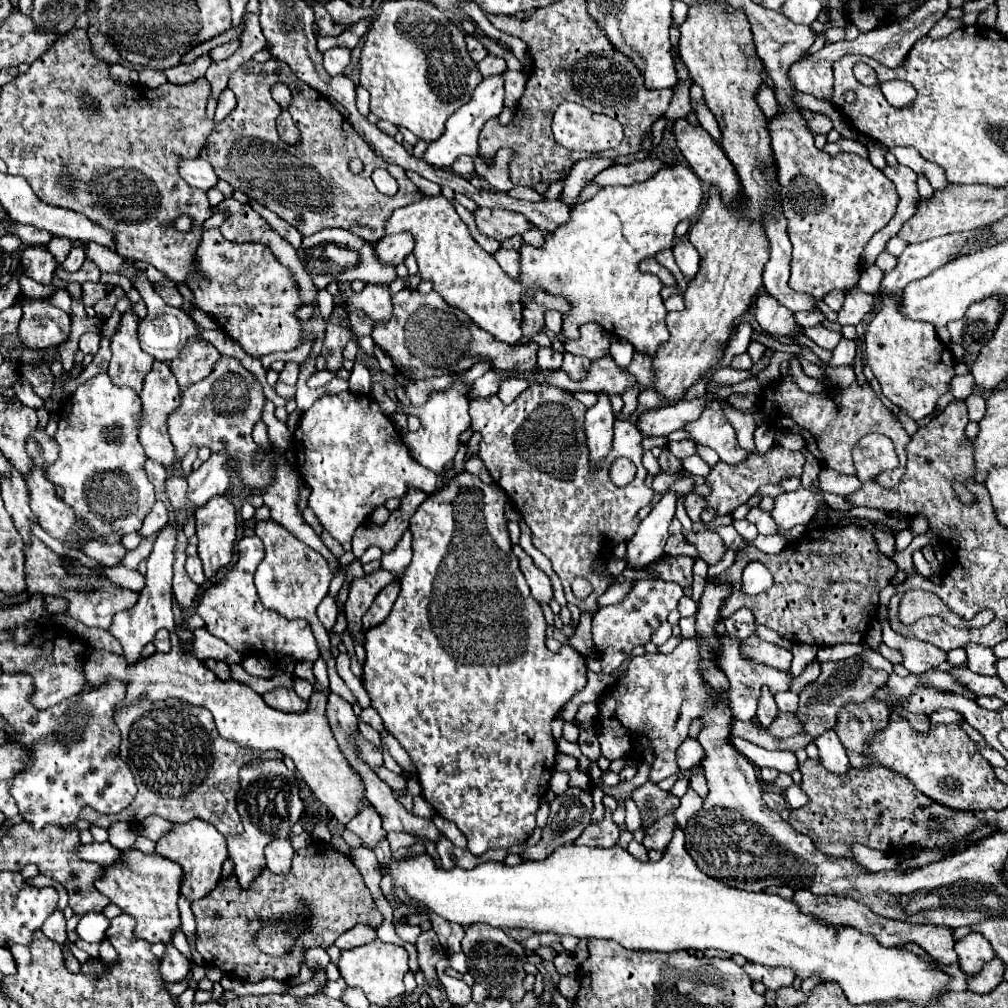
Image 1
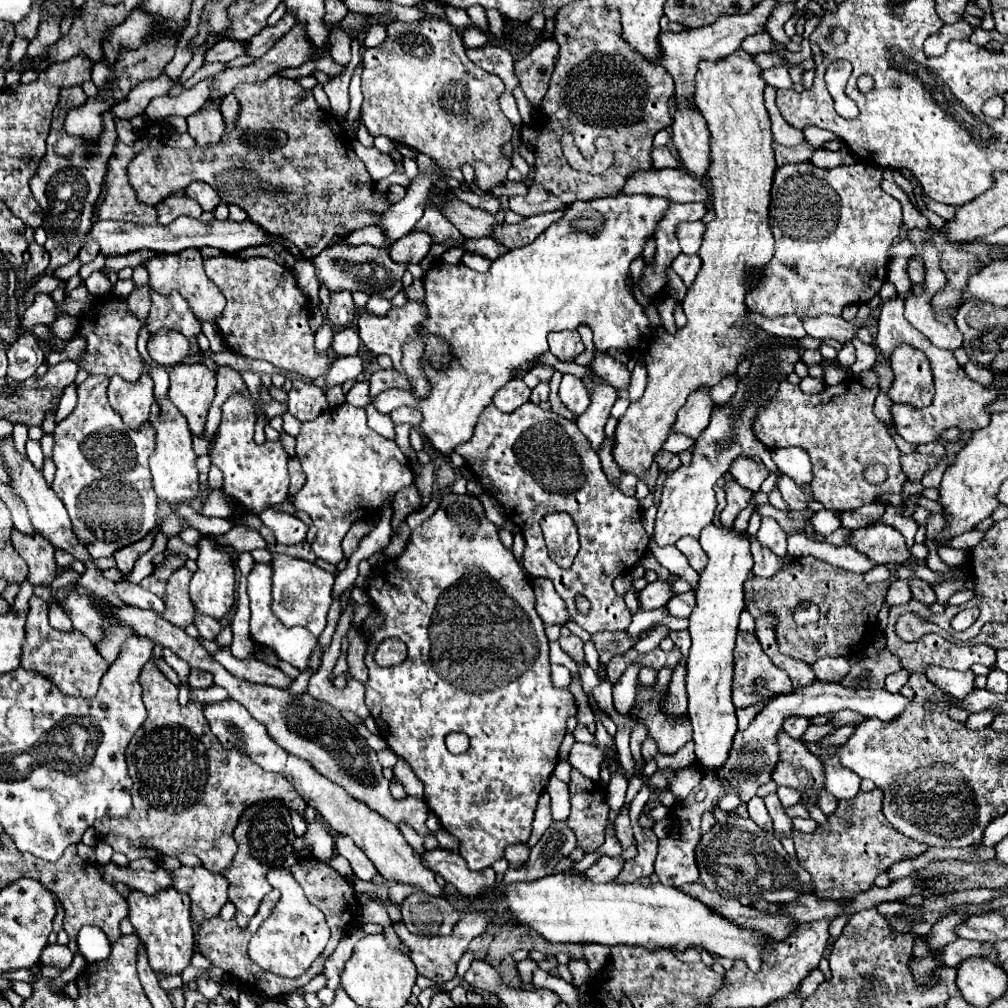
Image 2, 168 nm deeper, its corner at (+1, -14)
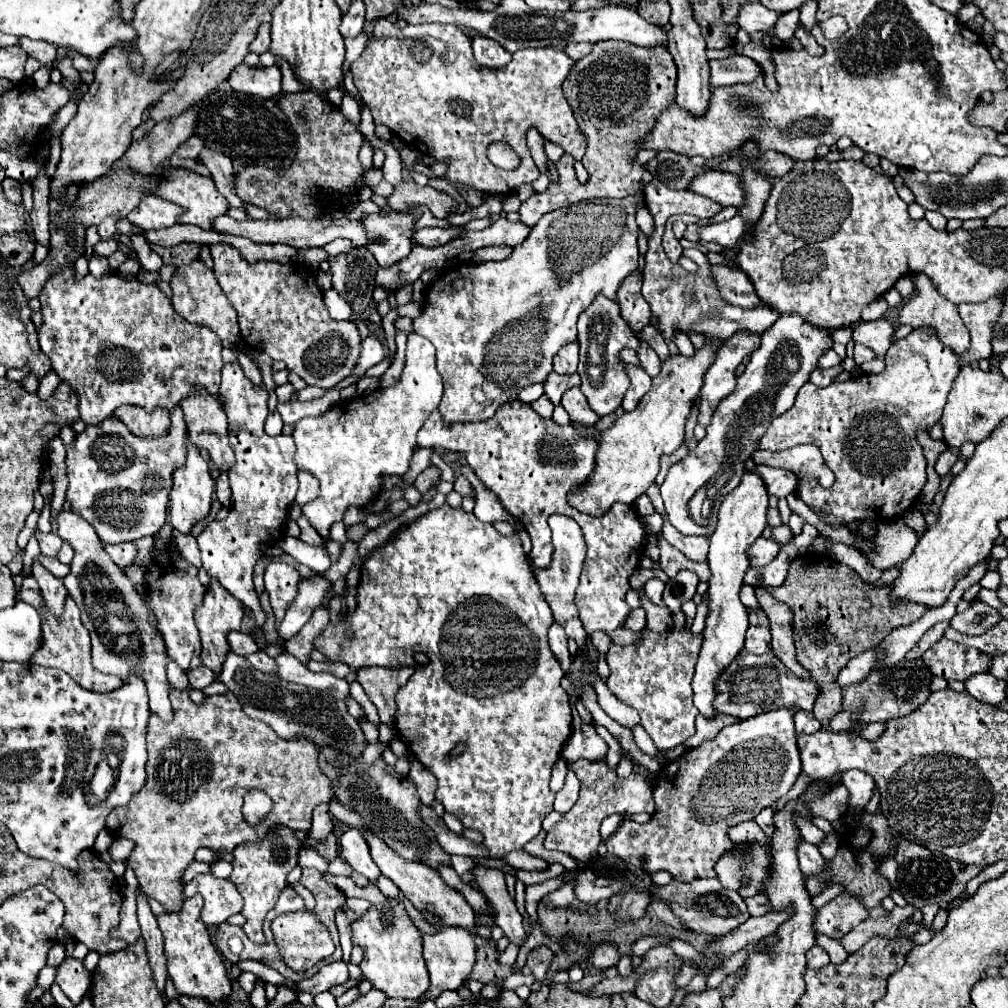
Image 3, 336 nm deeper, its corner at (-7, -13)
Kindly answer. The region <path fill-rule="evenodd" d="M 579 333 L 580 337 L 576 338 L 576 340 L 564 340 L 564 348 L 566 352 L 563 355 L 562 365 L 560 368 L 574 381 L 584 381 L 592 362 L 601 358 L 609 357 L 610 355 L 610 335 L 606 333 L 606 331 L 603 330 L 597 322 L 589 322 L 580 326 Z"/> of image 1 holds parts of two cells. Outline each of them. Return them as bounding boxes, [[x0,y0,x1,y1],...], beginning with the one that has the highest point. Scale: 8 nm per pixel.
[[564,322,610,362],[560,352,592,381]]

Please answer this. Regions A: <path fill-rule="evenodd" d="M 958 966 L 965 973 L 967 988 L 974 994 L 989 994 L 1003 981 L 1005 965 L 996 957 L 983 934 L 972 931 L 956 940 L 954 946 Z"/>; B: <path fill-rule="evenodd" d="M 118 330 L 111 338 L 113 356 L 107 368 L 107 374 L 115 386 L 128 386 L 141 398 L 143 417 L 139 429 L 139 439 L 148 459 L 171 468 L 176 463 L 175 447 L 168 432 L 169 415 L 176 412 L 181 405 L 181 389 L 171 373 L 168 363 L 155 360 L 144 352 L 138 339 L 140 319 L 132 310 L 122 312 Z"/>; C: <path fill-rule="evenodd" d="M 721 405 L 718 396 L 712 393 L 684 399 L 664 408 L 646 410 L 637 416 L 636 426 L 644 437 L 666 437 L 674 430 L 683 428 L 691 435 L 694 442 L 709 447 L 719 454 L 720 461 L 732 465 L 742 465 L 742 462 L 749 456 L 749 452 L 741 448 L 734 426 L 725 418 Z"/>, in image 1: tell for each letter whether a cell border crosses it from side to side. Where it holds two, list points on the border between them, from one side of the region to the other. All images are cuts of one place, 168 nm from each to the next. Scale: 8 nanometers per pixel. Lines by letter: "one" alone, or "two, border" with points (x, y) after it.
A: two, border (995, 957), (976, 974), (968, 978)
B: two, border (155, 360), (143, 380), (139, 394)
C: two, border (709, 394), (710, 402), (700, 415), (685, 428)

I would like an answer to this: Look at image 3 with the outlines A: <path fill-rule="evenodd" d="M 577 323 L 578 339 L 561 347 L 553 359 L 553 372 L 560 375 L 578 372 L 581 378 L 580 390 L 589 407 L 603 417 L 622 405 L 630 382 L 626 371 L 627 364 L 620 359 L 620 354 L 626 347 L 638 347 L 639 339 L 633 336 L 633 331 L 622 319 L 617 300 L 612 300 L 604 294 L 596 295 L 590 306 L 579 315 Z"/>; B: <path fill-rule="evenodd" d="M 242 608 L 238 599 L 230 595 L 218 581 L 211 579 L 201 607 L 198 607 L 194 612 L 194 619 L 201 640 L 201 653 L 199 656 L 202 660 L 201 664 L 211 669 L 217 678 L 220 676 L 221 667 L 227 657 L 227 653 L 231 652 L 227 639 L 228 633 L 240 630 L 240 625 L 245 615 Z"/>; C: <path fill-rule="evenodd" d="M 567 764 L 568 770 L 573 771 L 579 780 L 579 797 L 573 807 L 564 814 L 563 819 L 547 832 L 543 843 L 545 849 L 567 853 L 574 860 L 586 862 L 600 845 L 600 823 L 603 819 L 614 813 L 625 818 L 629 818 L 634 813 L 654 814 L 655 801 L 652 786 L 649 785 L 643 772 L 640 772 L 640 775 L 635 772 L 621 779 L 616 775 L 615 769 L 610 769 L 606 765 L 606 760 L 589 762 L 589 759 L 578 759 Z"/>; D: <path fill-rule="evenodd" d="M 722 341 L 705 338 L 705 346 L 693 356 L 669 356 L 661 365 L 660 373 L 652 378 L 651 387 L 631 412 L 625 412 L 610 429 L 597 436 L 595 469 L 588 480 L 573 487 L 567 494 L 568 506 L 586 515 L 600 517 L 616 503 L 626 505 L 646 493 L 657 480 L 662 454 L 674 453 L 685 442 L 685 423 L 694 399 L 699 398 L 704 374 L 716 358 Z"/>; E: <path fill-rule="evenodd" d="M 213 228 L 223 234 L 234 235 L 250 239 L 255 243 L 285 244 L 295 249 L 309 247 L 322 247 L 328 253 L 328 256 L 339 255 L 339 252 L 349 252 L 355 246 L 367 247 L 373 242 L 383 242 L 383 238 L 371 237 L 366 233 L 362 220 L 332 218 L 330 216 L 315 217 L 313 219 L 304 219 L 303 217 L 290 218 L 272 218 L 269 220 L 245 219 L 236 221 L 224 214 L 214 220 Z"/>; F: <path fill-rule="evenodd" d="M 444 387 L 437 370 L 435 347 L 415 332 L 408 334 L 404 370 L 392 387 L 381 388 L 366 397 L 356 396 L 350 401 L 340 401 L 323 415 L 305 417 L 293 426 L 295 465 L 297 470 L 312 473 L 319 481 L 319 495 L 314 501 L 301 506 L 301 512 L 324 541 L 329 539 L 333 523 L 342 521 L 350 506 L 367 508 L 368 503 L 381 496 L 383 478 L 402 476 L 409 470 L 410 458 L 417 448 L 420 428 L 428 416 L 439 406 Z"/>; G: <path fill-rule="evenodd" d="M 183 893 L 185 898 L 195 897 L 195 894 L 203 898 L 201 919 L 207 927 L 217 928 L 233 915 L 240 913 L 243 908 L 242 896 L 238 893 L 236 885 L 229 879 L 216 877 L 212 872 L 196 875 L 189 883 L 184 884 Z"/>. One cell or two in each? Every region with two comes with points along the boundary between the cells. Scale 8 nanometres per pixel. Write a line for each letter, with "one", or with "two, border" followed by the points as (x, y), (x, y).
A: two, border (577, 341), (578, 356), (577, 371)
B: one
C: one
D: one
E: two, border (354, 246), (347, 238), (339, 237), (327, 242), (322, 247)
F: one
G: one

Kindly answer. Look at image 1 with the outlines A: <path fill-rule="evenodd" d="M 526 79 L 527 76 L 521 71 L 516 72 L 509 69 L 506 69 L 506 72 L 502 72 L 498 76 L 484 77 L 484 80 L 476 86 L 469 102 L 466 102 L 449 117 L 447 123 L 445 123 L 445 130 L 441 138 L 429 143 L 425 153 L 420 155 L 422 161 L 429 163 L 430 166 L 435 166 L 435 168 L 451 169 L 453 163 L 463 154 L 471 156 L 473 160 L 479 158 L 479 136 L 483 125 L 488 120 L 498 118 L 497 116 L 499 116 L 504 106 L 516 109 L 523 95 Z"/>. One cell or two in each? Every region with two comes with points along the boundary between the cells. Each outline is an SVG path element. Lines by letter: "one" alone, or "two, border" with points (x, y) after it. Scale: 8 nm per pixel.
A: two, border (500, 75), (503, 86), (502, 103), (504, 105)

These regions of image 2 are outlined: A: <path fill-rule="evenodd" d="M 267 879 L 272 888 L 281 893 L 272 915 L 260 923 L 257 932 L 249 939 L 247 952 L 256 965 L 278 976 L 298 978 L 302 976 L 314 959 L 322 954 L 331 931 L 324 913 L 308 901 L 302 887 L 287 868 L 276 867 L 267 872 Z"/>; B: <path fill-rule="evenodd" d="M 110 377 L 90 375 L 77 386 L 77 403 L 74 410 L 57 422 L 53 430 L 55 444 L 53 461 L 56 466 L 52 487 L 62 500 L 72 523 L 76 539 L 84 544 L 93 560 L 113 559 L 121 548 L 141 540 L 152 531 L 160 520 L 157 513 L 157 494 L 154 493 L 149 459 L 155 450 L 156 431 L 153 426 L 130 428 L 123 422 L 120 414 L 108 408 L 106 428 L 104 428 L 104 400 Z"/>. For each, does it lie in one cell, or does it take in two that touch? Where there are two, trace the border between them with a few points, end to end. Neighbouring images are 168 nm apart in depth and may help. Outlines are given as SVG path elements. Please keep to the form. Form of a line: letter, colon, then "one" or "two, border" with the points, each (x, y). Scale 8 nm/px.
A: one
B: one

